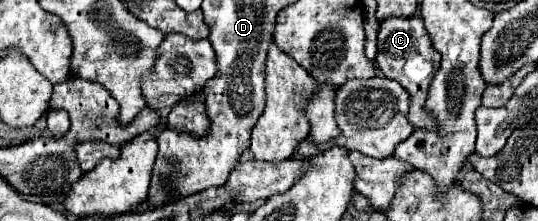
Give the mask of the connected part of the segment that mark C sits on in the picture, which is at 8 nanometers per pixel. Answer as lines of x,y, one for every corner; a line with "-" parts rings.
391,16
389,20
381,22
379,28
379,40
377,40
377,64
383,70
383,74
387,78
397,80
411,98
411,108
409,108
409,122
413,124
415,130
437,130
437,122
433,120
433,116
425,110
425,100
427,100
427,90
431,86
433,76
439,70
441,64
441,54
431,46
429,34
423,26
423,20
419,16
409,16
409,18
399,18
399,16

